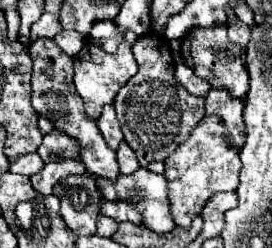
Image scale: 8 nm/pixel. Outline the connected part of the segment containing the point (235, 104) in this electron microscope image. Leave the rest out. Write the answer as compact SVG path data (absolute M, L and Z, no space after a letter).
M212 89L206 95L206 115L220 115L224 121L224 127L230 133L230 139L246 137L242 109L244 109L244 101L230 97L226 89Z

